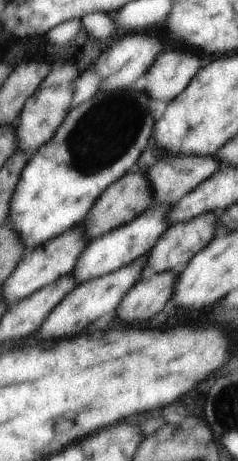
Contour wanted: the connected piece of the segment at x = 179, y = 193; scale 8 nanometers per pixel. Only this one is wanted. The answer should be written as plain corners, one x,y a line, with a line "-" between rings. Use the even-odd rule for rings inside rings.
173,154
159,159
147,171
154,191
154,203
177,203
209,179
222,167
222,161
214,155

